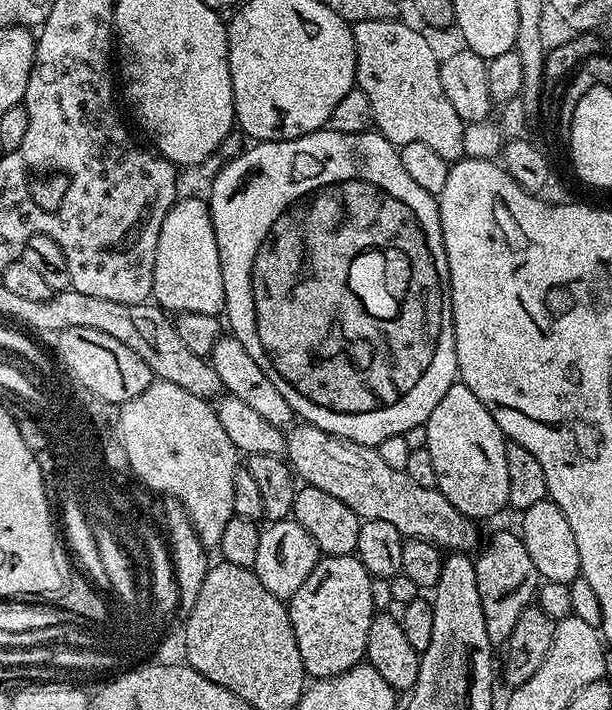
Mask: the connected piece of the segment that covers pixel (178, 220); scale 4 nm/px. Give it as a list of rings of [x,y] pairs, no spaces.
[[[188,196],[177,199],[171,210],[166,214],[166,218],[162,222],[162,230],[158,234],[158,250],[154,254],[154,282],[152,283],[151,299],[159,304],[165,312],[169,314],[179,314],[181,312],[189,312],[190,314],[210,314],[211,316],[220,316],[224,312],[224,283],[222,282],[222,262],[218,254],[218,238],[214,238],[214,222],[212,215],[208,209],[207,199],[196,196]]]

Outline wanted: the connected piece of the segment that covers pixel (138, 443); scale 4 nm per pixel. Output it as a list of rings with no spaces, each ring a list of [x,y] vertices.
[[[156,380],[149,388],[142,390],[142,394],[138,394],[138,398],[130,398],[124,403],[122,406],[122,415],[124,415],[123,428],[131,475],[137,481],[140,479],[146,487],[153,488],[156,492],[161,492],[161,497],[180,500],[186,510],[186,514],[190,518],[190,522],[194,526],[197,538],[203,542],[205,548],[209,550],[219,549],[222,530],[226,530],[226,522],[230,522],[234,515],[234,474],[238,467],[238,461],[236,461],[238,453],[230,442],[230,438],[226,438],[226,430],[222,430],[222,426],[218,422],[215,407],[209,401],[190,394],[190,390],[182,390],[182,386],[174,386],[174,382]]]

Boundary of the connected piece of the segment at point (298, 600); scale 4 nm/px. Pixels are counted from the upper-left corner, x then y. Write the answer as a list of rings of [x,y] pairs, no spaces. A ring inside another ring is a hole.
[[[355,555],[324,556],[287,601],[298,654],[302,654],[309,677],[337,676],[365,659],[366,638],[370,638],[370,622],[377,611],[372,597],[373,579]]]

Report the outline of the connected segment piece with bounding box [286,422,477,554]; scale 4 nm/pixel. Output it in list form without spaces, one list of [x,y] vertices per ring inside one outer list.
[[[296,422],[286,432],[286,459],[293,473],[307,487],[326,490],[326,494],[338,498],[338,502],[346,502],[346,506],[350,506],[350,510],[354,510],[354,514],[358,514],[361,521],[390,522],[390,526],[398,529],[401,536],[414,540],[425,540],[441,550],[468,554],[473,551],[472,547],[474,547],[473,549],[477,547],[477,525],[469,516],[464,516],[458,510],[454,510],[454,506],[450,506],[450,502],[446,502],[446,498],[440,493],[439,488],[418,486],[418,482],[413,482],[404,470],[393,470],[391,466],[386,466],[386,462],[382,462],[382,458],[378,458],[375,447],[356,444],[352,440],[344,440],[313,424]]]

